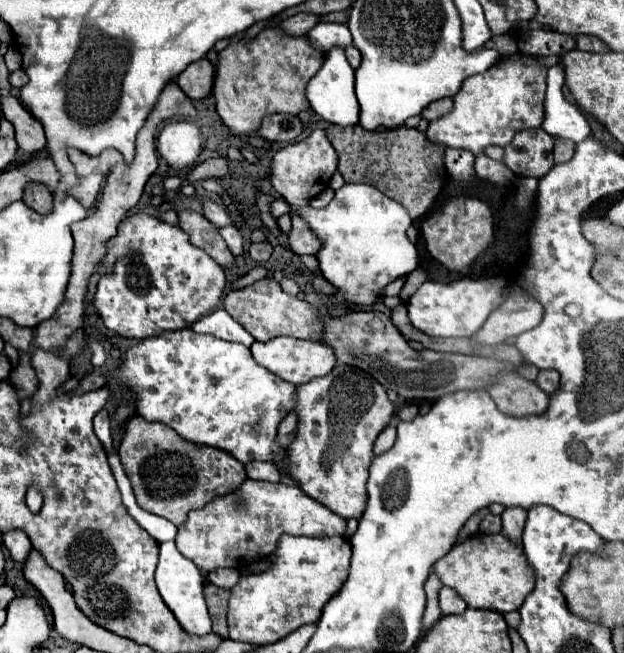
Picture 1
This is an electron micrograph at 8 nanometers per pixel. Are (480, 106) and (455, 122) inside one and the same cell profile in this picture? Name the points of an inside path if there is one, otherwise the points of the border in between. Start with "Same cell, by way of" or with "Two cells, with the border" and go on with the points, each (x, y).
Same cell, by way of (473, 123)

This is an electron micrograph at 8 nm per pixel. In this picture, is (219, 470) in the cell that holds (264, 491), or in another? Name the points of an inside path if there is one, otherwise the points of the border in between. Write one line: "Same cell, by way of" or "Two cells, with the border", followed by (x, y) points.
Two cells, with the border (188, 515), (192, 511), (203, 508), (209, 502), (219, 499), (221, 496), (237, 491), (239, 486), (248, 477), (251, 480), (263, 482), (280, 482)

